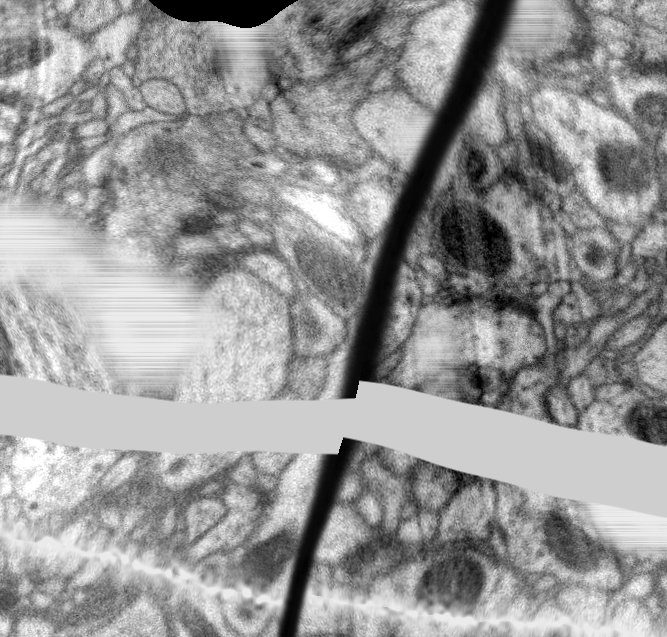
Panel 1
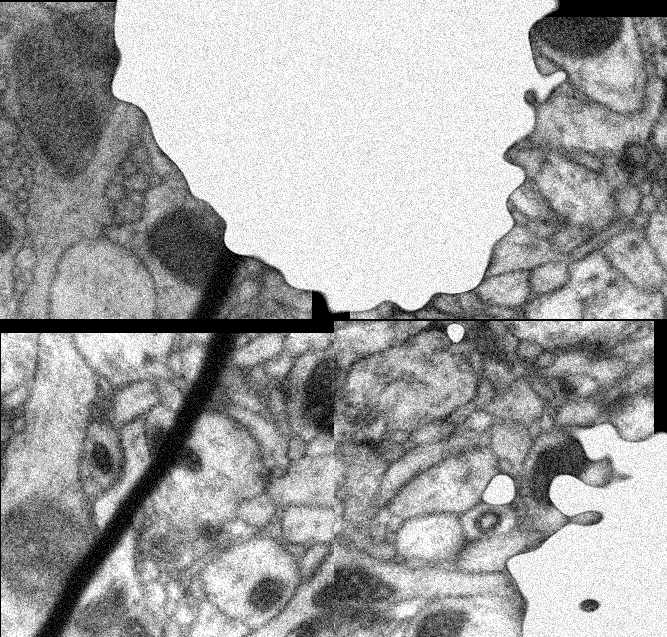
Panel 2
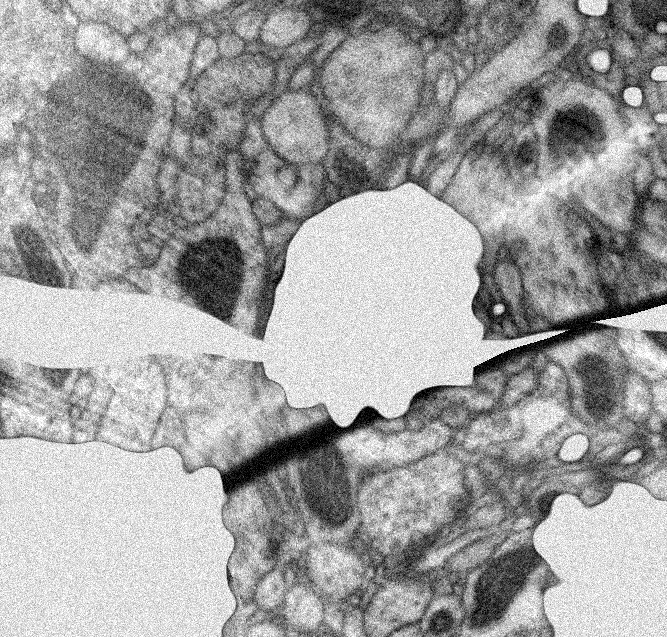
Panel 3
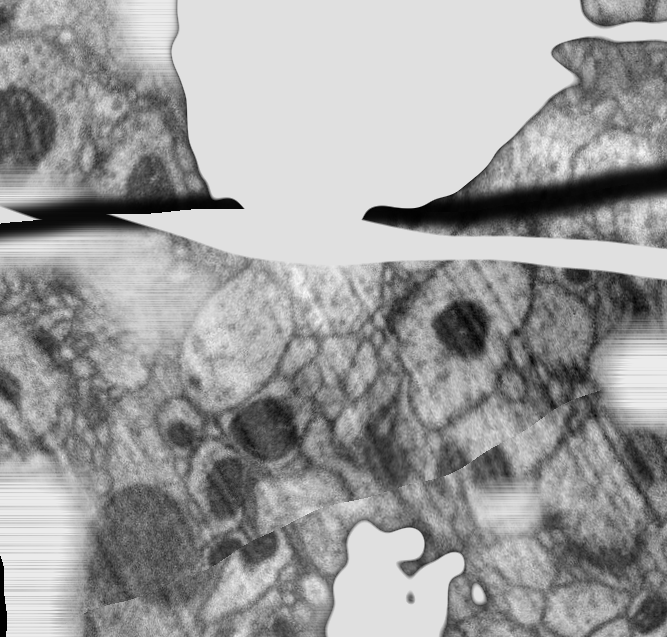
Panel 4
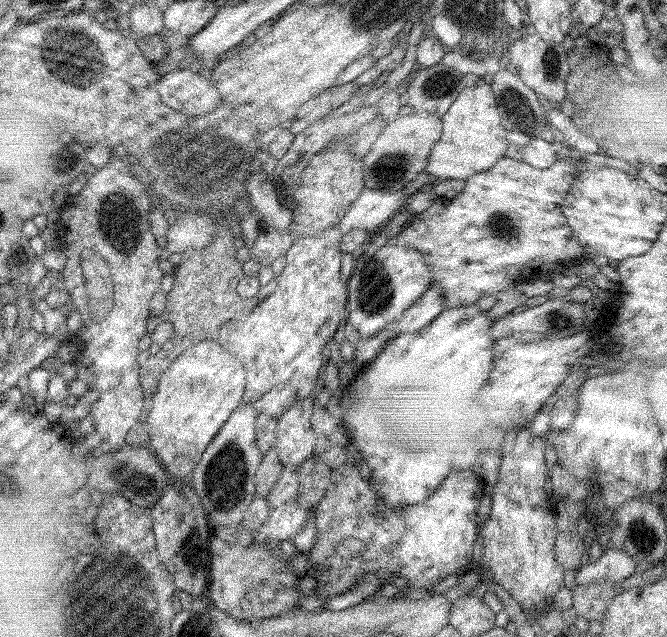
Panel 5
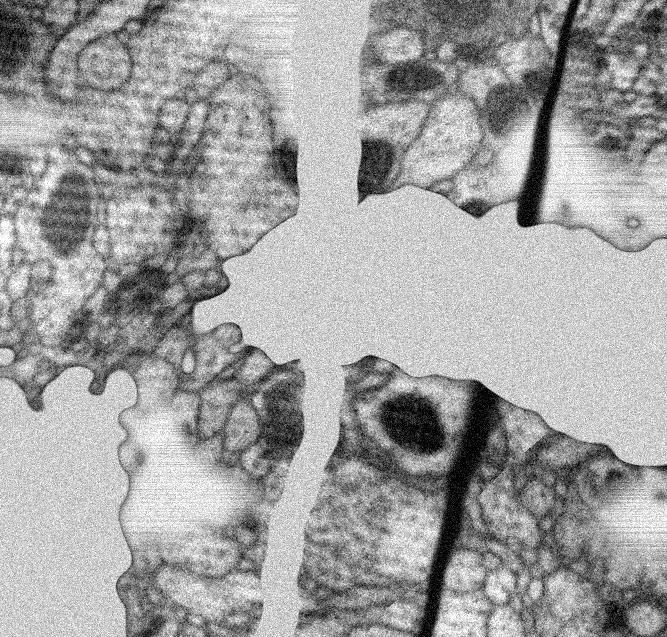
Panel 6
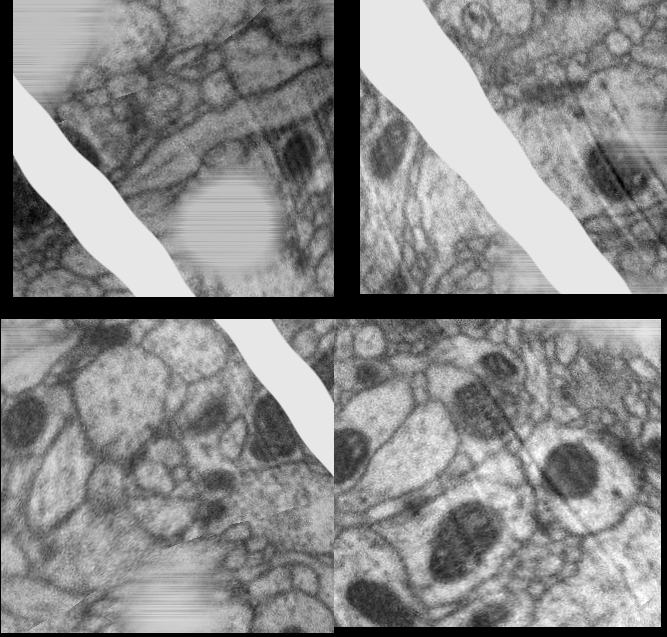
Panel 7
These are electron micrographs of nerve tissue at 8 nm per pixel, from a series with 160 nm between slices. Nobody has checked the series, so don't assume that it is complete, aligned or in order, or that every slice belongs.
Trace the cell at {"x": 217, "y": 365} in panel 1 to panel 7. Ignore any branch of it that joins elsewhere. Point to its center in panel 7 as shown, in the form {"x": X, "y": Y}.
{"x": 120, "y": 396}

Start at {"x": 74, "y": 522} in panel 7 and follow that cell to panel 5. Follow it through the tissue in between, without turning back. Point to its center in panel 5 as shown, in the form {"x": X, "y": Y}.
{"x": 245, "y": 584}

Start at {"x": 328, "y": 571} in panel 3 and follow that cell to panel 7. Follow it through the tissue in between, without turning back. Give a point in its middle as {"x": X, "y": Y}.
{"x": 146, "y": 216}

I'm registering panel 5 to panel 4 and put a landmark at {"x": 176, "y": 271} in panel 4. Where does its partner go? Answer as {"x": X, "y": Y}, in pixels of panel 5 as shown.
{"x": 148, "y": 333}

